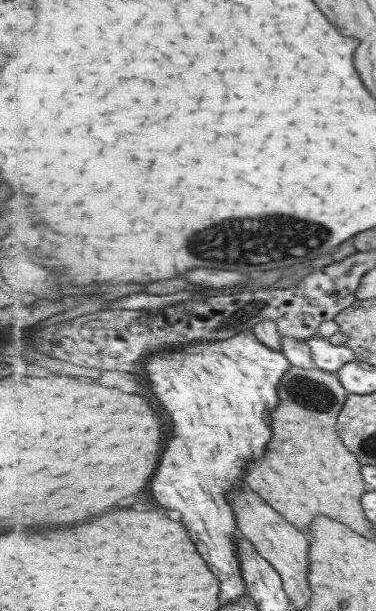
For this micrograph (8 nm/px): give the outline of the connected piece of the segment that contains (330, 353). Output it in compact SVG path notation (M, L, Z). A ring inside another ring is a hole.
M315 335L307 340L310 344L316 366L333 373L351 361L360 360L358 354L347 345L335 346L326 336Z

